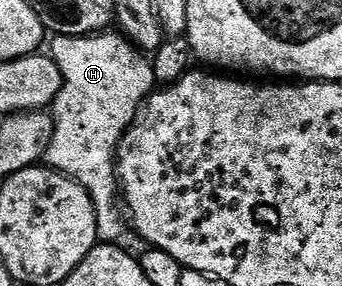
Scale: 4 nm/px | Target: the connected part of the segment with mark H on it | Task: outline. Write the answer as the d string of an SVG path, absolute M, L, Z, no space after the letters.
M104 31L90 37L55 35L50 38L50 41L49 56L55 60L61 71L63 86L49 109L53 124L50 126L45 146L45 161L50 168L56 169L58 173L64 173L66 177L73 179L85 189L95 208L99 241L115 243L120 240L118 237L123 233L123 225L125 229L125 217L117 204L115 149L119 146L119 141L125 135L125 131L133 123L136 111L152 92L156 84L155 73L151 69L150 60L126 37L115 31Z

